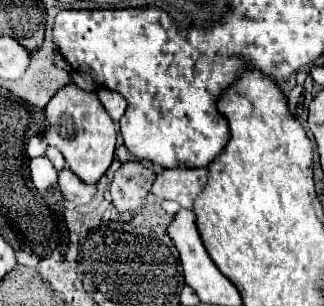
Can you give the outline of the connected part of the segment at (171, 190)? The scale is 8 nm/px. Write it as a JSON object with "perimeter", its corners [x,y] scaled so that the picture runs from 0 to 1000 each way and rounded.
{"perimeter":[[[522,549],[485,569],[466,608],[466,634],[491,654],[540,654],[559,667],[559,680],[590,680],[633,595],[633,549]]]}

